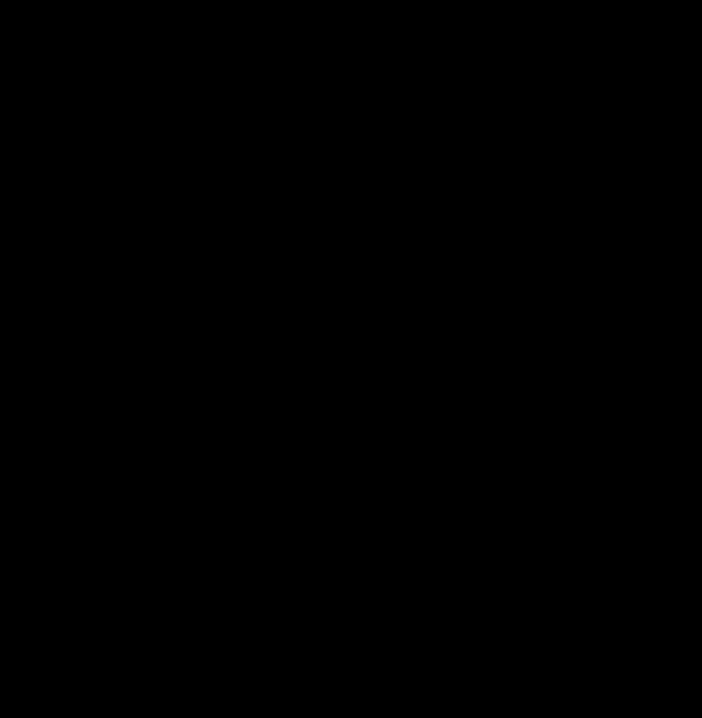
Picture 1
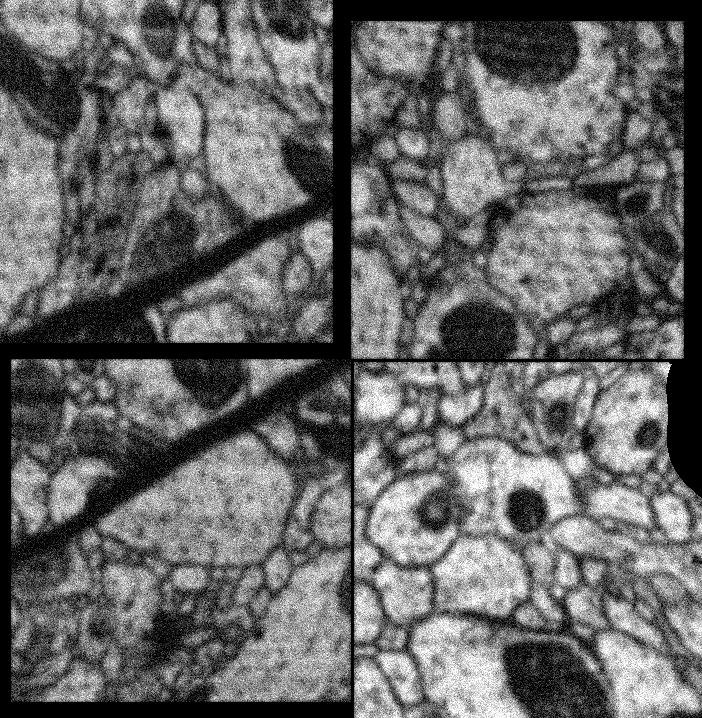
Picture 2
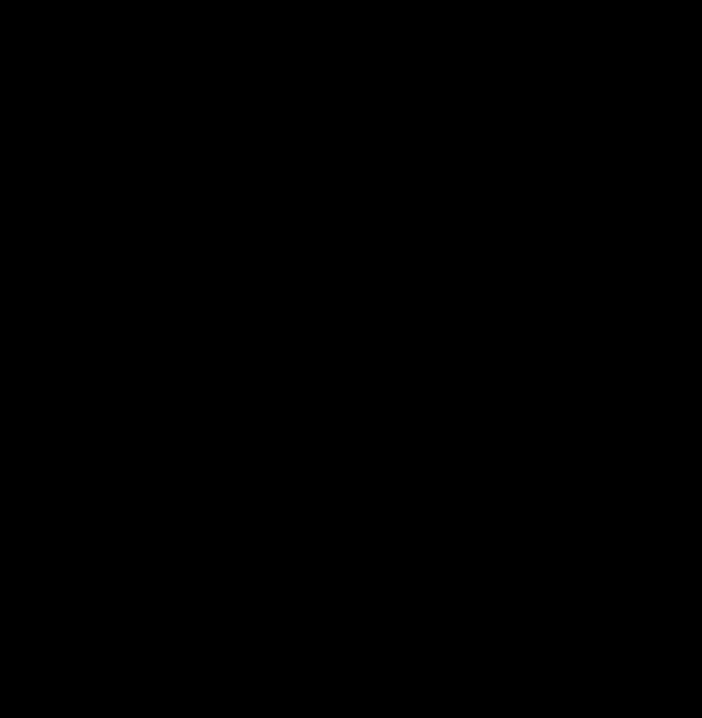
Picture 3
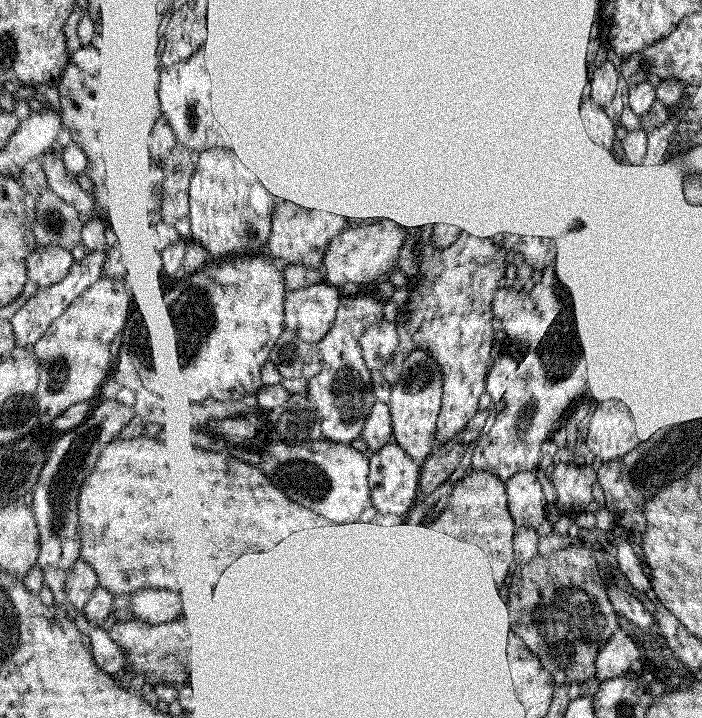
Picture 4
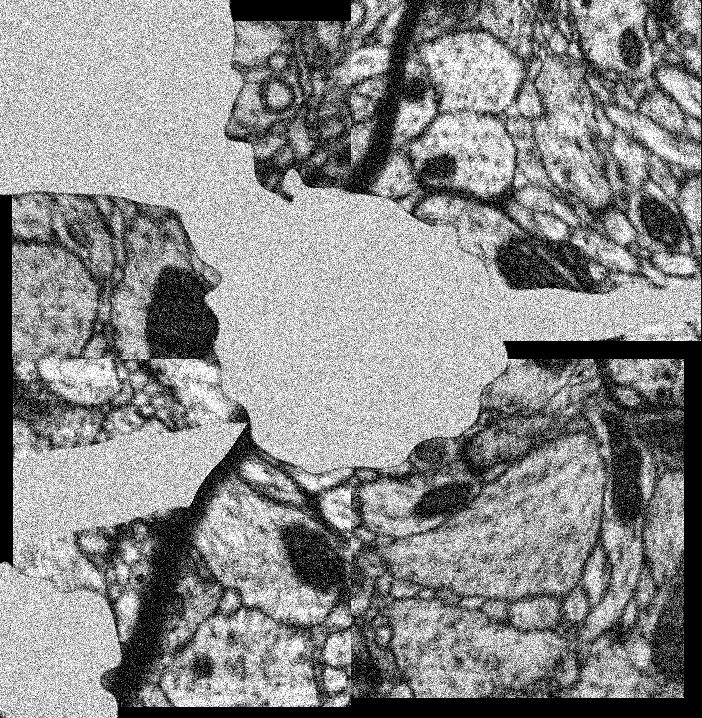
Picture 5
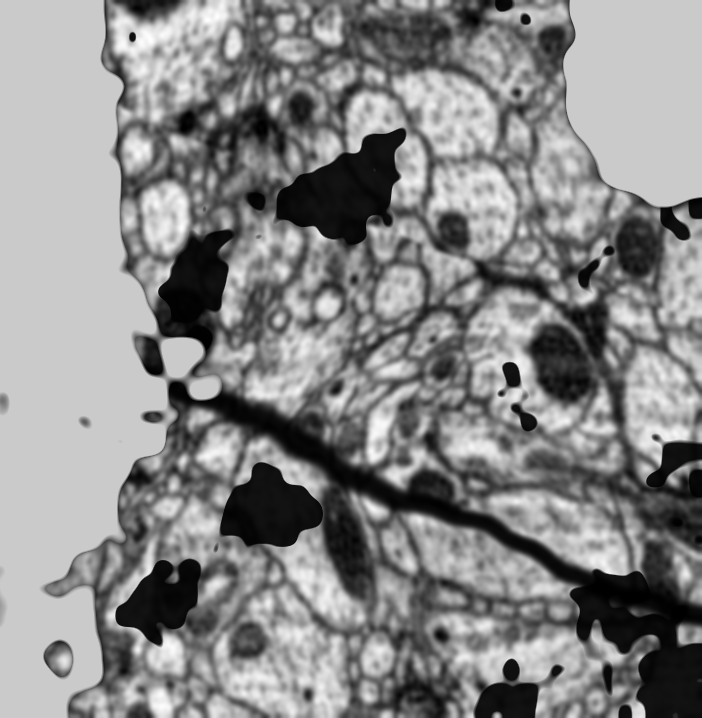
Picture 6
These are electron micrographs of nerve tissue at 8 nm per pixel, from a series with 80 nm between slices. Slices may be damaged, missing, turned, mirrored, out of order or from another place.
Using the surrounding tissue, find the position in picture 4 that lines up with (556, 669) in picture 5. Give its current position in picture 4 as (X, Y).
(115, 662)

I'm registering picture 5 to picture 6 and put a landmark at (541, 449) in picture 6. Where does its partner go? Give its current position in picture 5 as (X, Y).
(546, 413)

